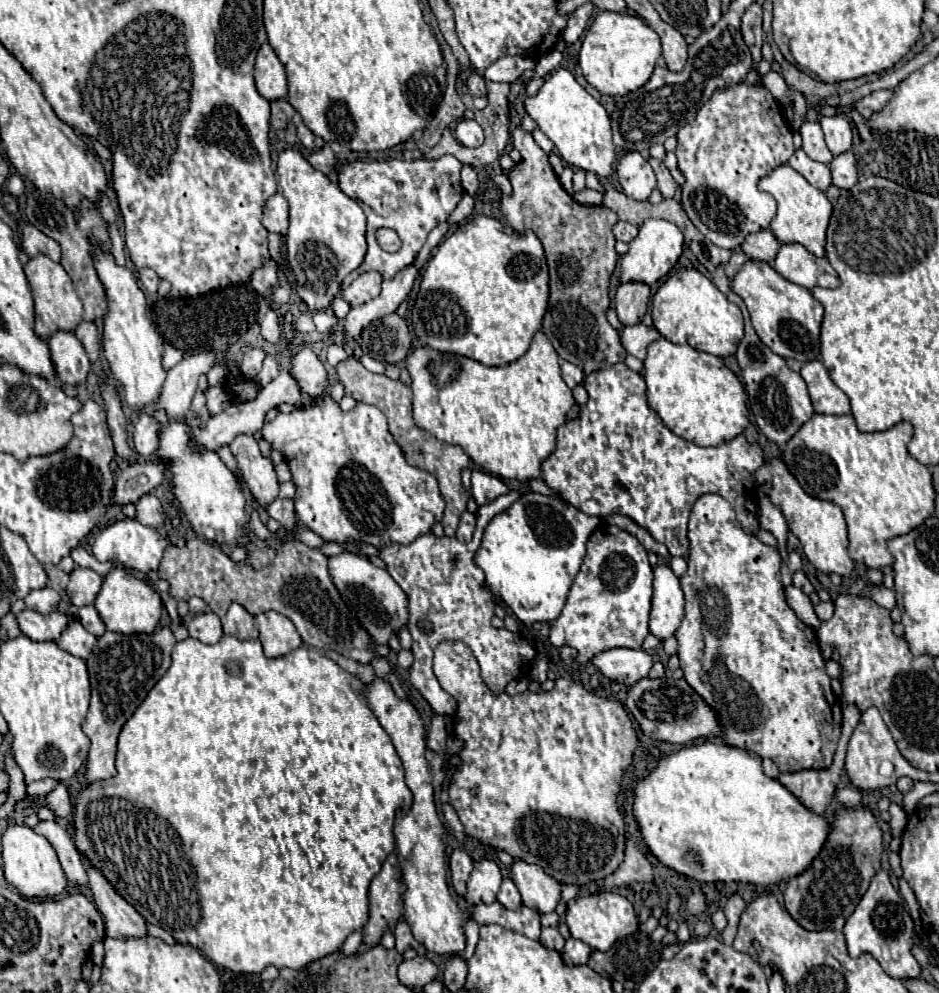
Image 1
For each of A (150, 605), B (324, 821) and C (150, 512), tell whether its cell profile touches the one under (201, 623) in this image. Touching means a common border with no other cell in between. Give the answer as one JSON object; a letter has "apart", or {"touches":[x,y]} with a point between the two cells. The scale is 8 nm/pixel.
{"A":"apart","B":{"touches":[204,642]},"C":"apart"}

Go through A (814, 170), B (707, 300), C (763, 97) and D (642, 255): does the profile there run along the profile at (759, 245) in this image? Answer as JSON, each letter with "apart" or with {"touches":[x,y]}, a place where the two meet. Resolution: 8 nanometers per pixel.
{"A":"apart","B":"apart","C":{"touches":[754,232]},"D":"apart"}

